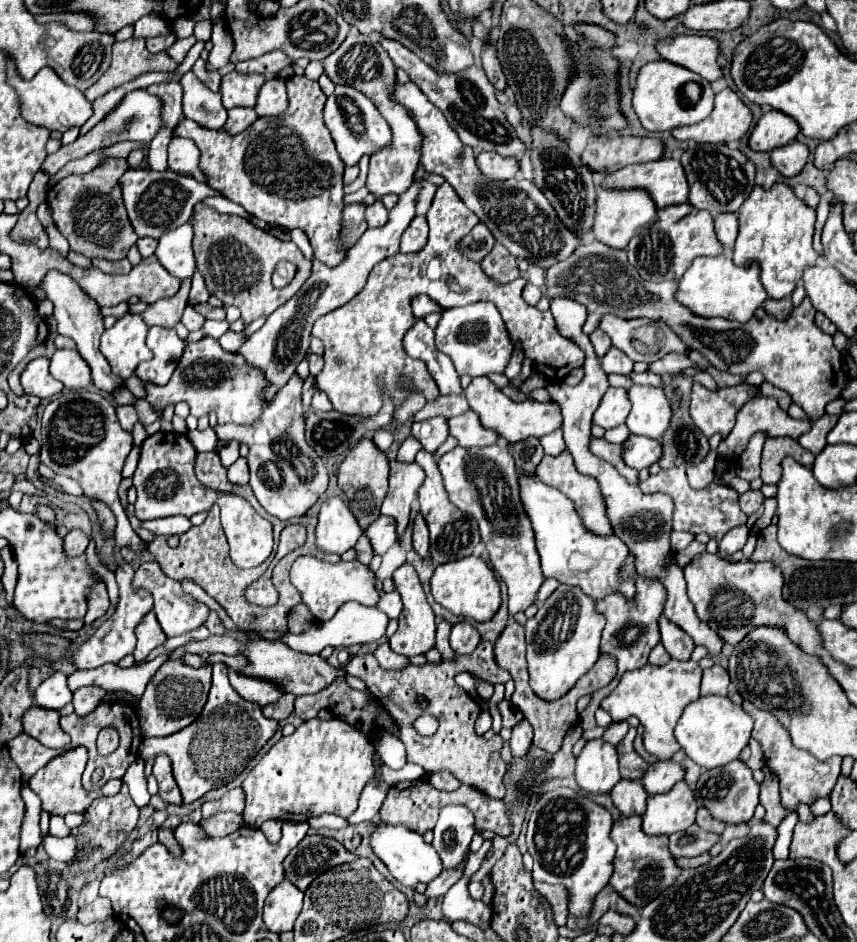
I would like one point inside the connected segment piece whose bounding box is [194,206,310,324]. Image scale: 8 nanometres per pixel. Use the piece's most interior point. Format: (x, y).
(237, 259)

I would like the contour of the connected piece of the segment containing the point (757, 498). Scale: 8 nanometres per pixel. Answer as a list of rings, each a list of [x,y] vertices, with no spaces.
[[[748,490],[748,492],[740,494],[740,508],[742,508],[742,512],[748,514],[748,516],[750,516],[752,512],[756,512],[756,510],[762,506],[762,502],[764,502],[764,496],[762,496],[760,490]]]

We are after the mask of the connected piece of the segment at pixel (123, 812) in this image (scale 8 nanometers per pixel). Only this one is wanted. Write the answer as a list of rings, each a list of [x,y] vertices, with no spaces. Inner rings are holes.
[[[122,784],[122,790],[116,794],[116,796],[110,796],[110,798],[96,798],[90,808],[84,812],[84,822],[76,828],[70,830],[70,836],[76,840],[76,858],[68,864],[70,872],[74,876],[80,876],[80,874],[88,874],[92,872],[98,864],[114,858],[122,844],[128,840],[130,832],[136,828],[136,822],[138,822],[138,806],[134,804],[130,792],[128,792],[128,786]]]

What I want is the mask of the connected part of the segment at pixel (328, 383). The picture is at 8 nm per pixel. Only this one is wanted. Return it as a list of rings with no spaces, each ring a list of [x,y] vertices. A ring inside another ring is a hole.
[[[448,182],[438,188],[436,200],[432,202],[426,218],[429,226],[428,244],[422,250],[412,254],[398,252],[396,256],[384,258],[372,268],[364,290],[356,298],[314,322],[312,336],[318,336],[324,342],[324,368],[316,376],[316,384],[322,392],[326,392],[334,410],[360,416],[378,412],[384,404],[380,384],[384,384],[394,406],[402,406],[406,398],[412,396],[412,392],[422,394],[428,402],[434,402],[440,396],[426,364],[422,360],[410,358],[400,346],[402,338],[417,320],[410,302],[418,294],[432,296],[432,300],[436,300],[442,308],[466,306],[478,300],[494,302],[512,340],[522,342],[526,358],[532,358],[538,366],[538,372],[550,380],[562,380],[570,370],[584,364],[584,352],[574,340],[560,334],[554,324],[554,316],[550,312],[540,312],[522,300],[522,288],[526,286],[522,276],[518,276],[514,282],[500,284],[490,278],[478,262],[468,260],[456,250],[458,240],[466,236],[470,228],[474,228],[478,216],[466,208]],[[450,274],[464,292],[448,290],[446,278]],[[404,378],[410,382],[408,388],[402,386]]]

